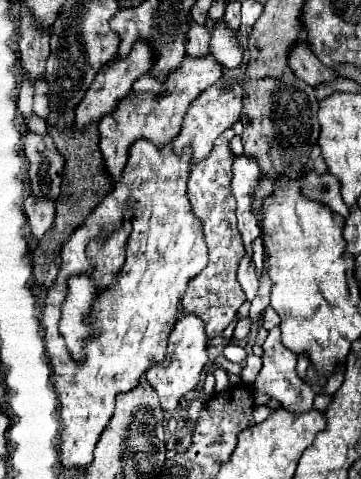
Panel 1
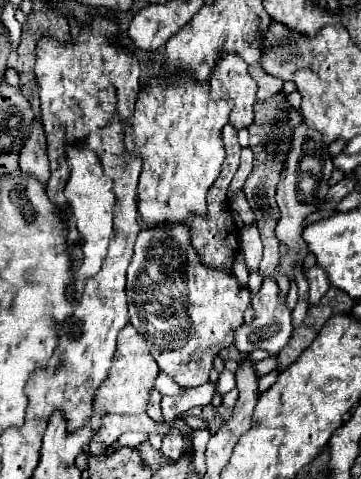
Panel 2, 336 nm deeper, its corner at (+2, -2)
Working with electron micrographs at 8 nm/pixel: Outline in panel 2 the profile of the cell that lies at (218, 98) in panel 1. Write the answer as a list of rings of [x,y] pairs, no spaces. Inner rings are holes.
[[[228,53],[220,59],[210,79],[212,99],[232,99],[234,109],[230,111],[230,123],[236,129],[248,127],[254,119],[256,103],[256,81],[248,75],[248,63],[236,53]]]

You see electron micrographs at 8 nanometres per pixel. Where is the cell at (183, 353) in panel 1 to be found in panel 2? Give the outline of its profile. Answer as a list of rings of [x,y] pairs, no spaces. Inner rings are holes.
[[[172,223],[172,227],[142,227],[142,231],[138,233],[136,245],[134,245],[134,257],[130,261],[128,267],[128,283],[126,283],[126,297],[128,297],[128,311],[130,311],[130,323],[138,329],[138,333],[146,339],[152,357],[156,359],[160,371],[164,371],[166,375],[170,375],[180,387],[198,387],[202,383],[208,381],[210,371],[212,371],[212,363],[216,359],[216,355],[226,347],[232,345],[234,333],[236,329],[244,323],[244,311],[250,307],[250,289],[248,285],[240,285],[238,279],[234,277],[232,271],[216,271],[214,267],[204,267],[200,263],[200,257],[196,257],[196,249],[192,247],[190,241],[190,225],[184,223]]]

